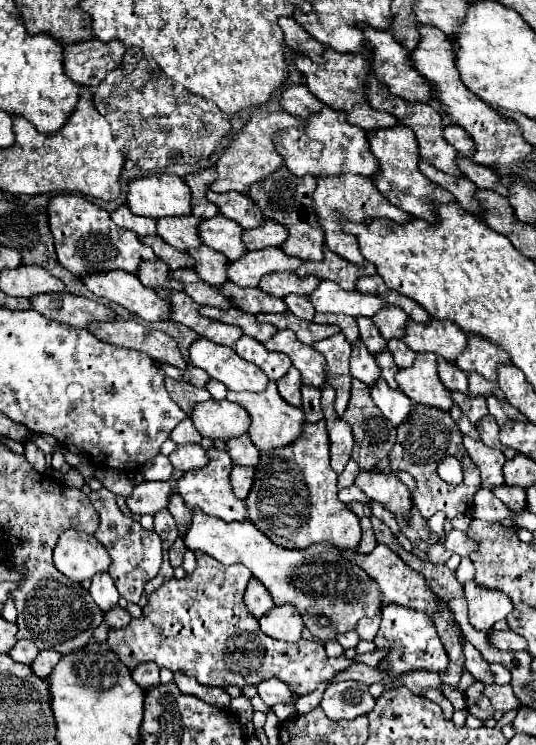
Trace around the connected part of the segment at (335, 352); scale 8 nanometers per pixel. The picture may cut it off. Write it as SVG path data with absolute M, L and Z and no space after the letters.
M339 332L331 338L325 338L321 342L313 344L315 350L323 354L327 360L327 380L335 388L337 398L335 398L335 412L337 416L343 416L349 396L351 396L351 372L349 372L349 356L351 356L351 344L345 340L345 336Z

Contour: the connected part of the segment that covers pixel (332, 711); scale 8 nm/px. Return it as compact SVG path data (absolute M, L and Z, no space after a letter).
M335 682L329 684L321 698L321 708L331 720L353 720L373 710L375 698L363 682Z

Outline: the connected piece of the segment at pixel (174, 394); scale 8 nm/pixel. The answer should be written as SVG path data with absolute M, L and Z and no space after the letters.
M165 378L165 388L169 392L169 396L173 398L173 402L179 404L179 408L183 408L183 412L187 412L191 416L193 408L197 402L207 402L211 396L205 388L195 388L191 384L173 380L173 378Z

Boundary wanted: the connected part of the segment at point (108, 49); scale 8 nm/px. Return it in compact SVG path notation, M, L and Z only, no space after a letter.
M87 40L65 46L65 72L83 86L99 86L107 72L121 66L125 46L121 40Z

